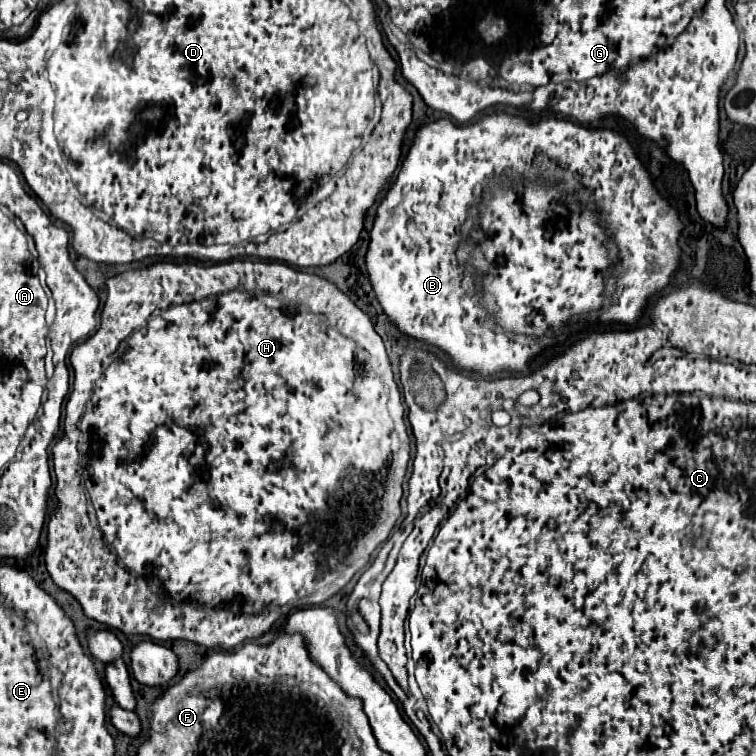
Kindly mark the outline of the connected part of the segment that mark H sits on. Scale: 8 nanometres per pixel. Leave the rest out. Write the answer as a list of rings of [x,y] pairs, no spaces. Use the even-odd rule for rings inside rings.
[[[245,259],[245,260],[243,260],[243,261],[241,261],[241,260],[231,260],[231,261],[227,261],[227,262],[221,262],[221,263],[218,263],[218,264],[217,264],[217,263],[214,263],[214,264],[212,264],[212,265],[210,265],[210,266],[207,266],[207,268],[203,268],[203,266],[202,266],[202,265],[199,265],[199,264],[196,264],[196,263],[183,263],[183,264],[181,264],[181,266],[179,266],[179,264],[155,264],[155,266],[151,266],[151,268],[143,268],[143,270],[129,270],[129,272],[123,272],[123,274],[119,274],[119,276],[115,276],[115,278],[109,278],[109,280],[107,280],[107,302],[105,302],[105,308],[103,308],[103,314],[101,314],[101,326],[99,326],[99,330],[97,330],[97,332],[95,332],[95,334],[93,334],[93,336],[91,336],[91,338],[87,338],[87,340],[85,340],[85,342],[83,342],[83,344],[79,344],[79,346],[77,346],[77,348],[75,348],[75,350],[73,350],[73,352],[71,352],[71,366],[73,366],[73,372],[75,372],[75,380],[73,380],[73,392],[71,392],[71,396],[69,396],[69,400],[67,400],[67,406],[65,406],[65,434],[63,434],[63,438],[61,438],[61,442],[57,442],[57,444],[55,444],[55,448],[53,448],[53,468],[55,468],[55,476],[57,476],[57,484],[55,484],[55,498],[57,498],[57,508],[55,508],[55,510],[53,510],[53,514],[51,514],[51,518],[49,518],[49,524],[47,524],[47,532],[49,532],[49,534],[47,534],[47,540],[49,540],[49,542],[47,542],[47,550],[45,550],[45,562],[47,562],[47,570],[49,570],[49,574],[51,574],[51,578],[53,578],[53,582],[55,582],[55,584],[57,584],[57,586],[59,586],[59,588],[63,588],[63,590],[67,590],[67,592],[69,592],[69,594],[73,594],[73,596],[75,596],[75,598],[77,598],[77,600],[79,600],[79,604],[81,604],[81,606],[83,606],[83,612],[85,612],[85,614],[87,614],[87,616],[89,616],[89,618],[93,618],[93,620],[97,620],[97,622],[101,622],[101,624],[105,624],[105,626],[111,626],[111,628],[117,628],[117,630],[121,630],[121,632],[123,632],[123,634],[141,634],[141,636],[151,636],[151,638],[153,638],[153,640],[191,640],[191,642],[197,642],[197,644],[203,644],[203,646],[207,646],[207,648],[235,648],[235,646],[237,646],[237,644],[241,644],[241,642],[243,642],[243,640],[249,640],[249,638],[259,638],[259,636],[261,636],[261,634],[263,634],[263,632],[265,632],[265,630],[269,630],[269,628],[271,628],[271,626],[273,626],[273,622],[275,622],[275,620],[277,620],[277,618],[279,618],[279,616],[283,616],[283,614],[287,614],[287,612],[289,612],[289,610],[291,610],[291,606],[293,606],[293,608],[305,608],[305,606],[315,606],[315,604],[319,604],[319,602],[323,602],[323,600],[327,600],[327,598],[331,598],[331,596],[333,596],[333,594],[335,594],[335,592],[339,592],[339,590],[341,590],[341,588],[343,588],[343,586],[345,586],[345,584],[347,584],[347,582],[349,582],[349,580],[351,580],[351,578],[353,578],[353,574],[355,574],[355,572],[357,572],[357,570],[361,570],[361,568],[363,568],[363,566],[365,566],[365,564],[367,564],[367,560],[369,560],[369,556],[371,556],[371,552],[373,552],[373,550],[375,550],[375,548],[377,548],[377,546],[379,546],[379,544],[381,544],[381,542],[385,542],[385,540],[387,540],[387,536],[389,536],[389,532],[391,532],[391,528],[393,528],[393,526],[395,526],[395,522],[397,522],[397,518],[399,518],[399,516],[401,516],[401,507],[400,507],[400,501],[401,501],[401,496],[403,496],[403,490],[401,490],[401,484],[403,484],[403,476],[405,476],[405,472],[407,472],[407,462],[409,462],[409,436],[407,436],[407,428],[405,428],[405,422],[403,422],[403,404],[401,404],[401,398],[399,398],[399,390],[397,390],[397,384],[395,384],[395,380],[393,380],[393,370],[392,370],[392,367],[391,367],[391,364],[389,364],[389,358],[387,358],[387,348],[385,348],[385,346],[383,346],[383,340],[381,340],[381,336],[377,336],[377,332],[375,332],[375,330],[373,330],[373,324],[371,324],[371,320],[370,320],[370,318],[369,318],[369,316],[367,316],[367,314],[363,314],[363,312],[361,312],[361,310],[359,310],[359,308],[357,308],[357,306],[355,306],[355,304],[353,304],[353,302],[351,302],[351,300],[349,300],[349,298],[347,298],[347,296],[345,296],[345,294],[343,294],[343,292],[341,292],[341,290],[339,290],[339,288],[337,288],[337,286],[333,286],[333,284],[331,284],[331,282],[327,282],[327,280],[323,280],[323,278],[319,278],[319,276],[315,276],[315,274],[305,274],[305,272],[297,272],[297,270],[293,270],[293,268],[291,268],[291,266],[287,266],[287,264],[281,264],[281,262],[279,262],[279,261],[266,261],[266,262],[265,262],[265,261],[262,261],[262,260],[258,260],[258,261],[257,261],[257,260],[250,260],[250,259]],[[271,294],[281,294],[281,300],[289,300],[289,302],[293,302],[293,300],[295,300],[295,304],[287,304],[287,302],[281,302],[281,300],[275,300],[275,296],[271,296]],[[79,444],[87,444],[87,450],[85,450],[85,452],[83,452],[83,469],[82,469],[82,466],[81,466],[81,464],[80,464],[80,461],[79,461],[79,460],[80,460],[80,458],[81,458],[81,453],[80,453],[80,452],[79,452],[79,450],[78,450],[78,445],[79,445]],[[83,486],[85,486],[85,490],[87,490],[87,494],[89,494],[89,498],[91,498],[91,504],[93,504],[93,508],[95,508],[95,514],[97,514],[97,522],[99,522],[99,528],[97,528],[97,526],[93,526],[93,524],[91,524],[91,518],[89,518],[89,512],[87,512],[87,496],[85,496],[85,492],[83,492]],[[363,508],[377,508],[377,514],[376,514],[376,515],[375,515],[375,516],[371,516],[371,512],[363,512]]]

